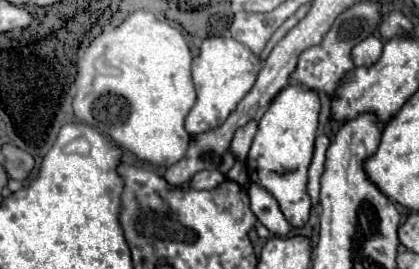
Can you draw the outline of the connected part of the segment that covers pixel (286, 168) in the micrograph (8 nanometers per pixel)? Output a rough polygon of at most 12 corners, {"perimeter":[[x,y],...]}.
{"perimeter":[[282,89],[246,157],[250,181],[306,225],[320,95]]}

